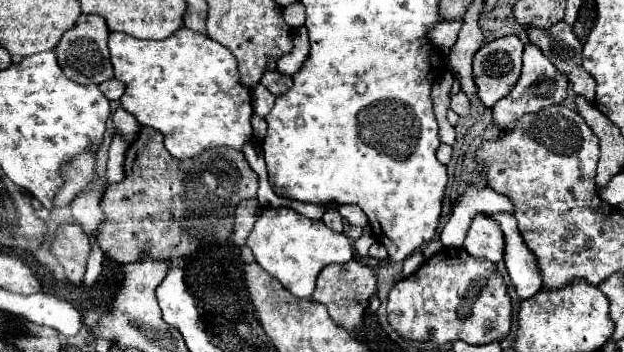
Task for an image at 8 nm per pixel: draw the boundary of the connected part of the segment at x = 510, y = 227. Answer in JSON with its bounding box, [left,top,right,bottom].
[492,213,542,299]

